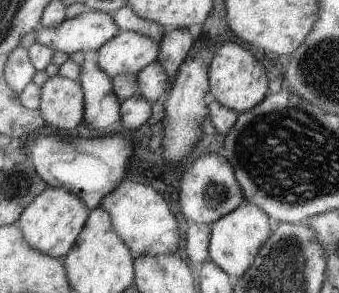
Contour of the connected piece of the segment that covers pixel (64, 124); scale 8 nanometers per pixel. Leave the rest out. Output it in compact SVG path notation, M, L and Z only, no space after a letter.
M57 74L40 86L38 109L45 124L62 132L83 124L83 93L81 85Z

